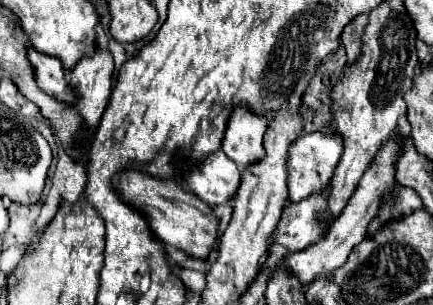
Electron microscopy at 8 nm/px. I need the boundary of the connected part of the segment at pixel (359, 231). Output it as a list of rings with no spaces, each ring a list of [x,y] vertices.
[[[389,140],[379,152],[377,152],[377,158],[375,162],[365,170],[355,194],[349,198],[347,206],[343,208],[343,212],[339,214],[339,218],[331,224],[329,232],[325,234],[325,238],[317,240],[315,244],[307,246],[305,250],[299,250],[299,252],[293,252],[293,254],[285,254],[281,264],[291,270],[305,286],[309,282],[313,282],[315,278],[319,276],[329,276],[335,268],[343,266],[347,262],[347,256],[349,252],[365,238],[365,230],[367,230],[367,224],[373,220],[373,214],[377,214],[377,202],[381,202],[381,186],[385,186],[385,182],[393,182],[395,178],[395,168],[393,168],[393,162],[395,162],[395,156],[399,152],[399,146]]]

